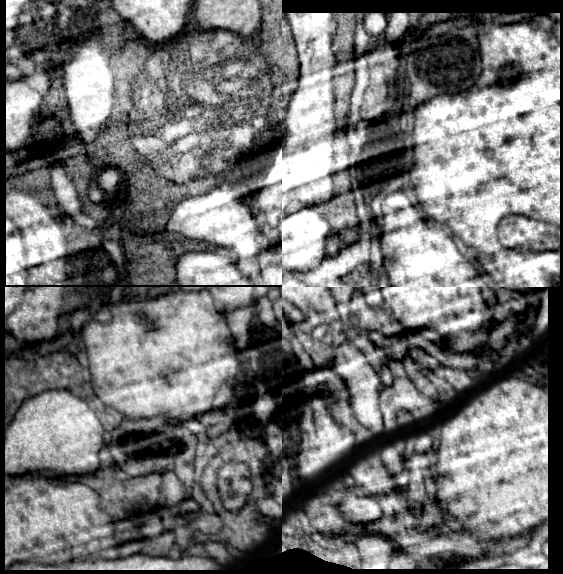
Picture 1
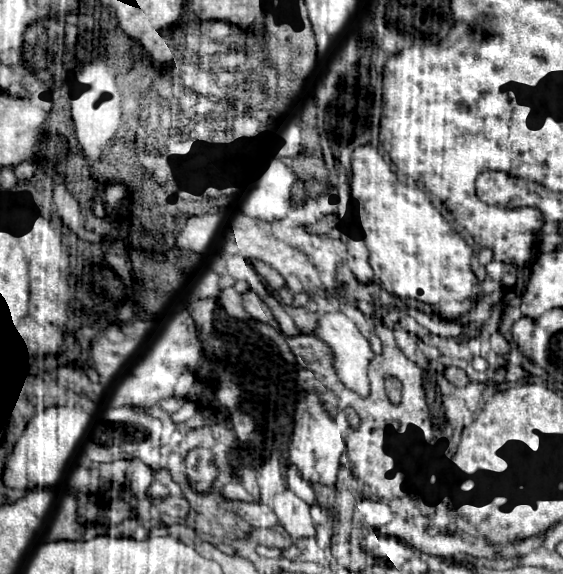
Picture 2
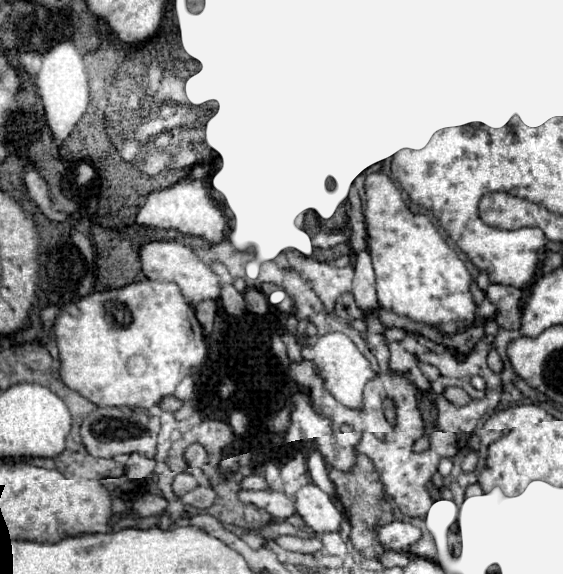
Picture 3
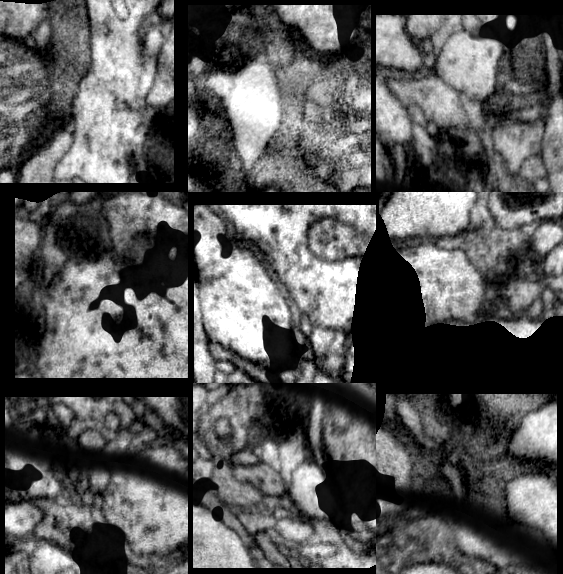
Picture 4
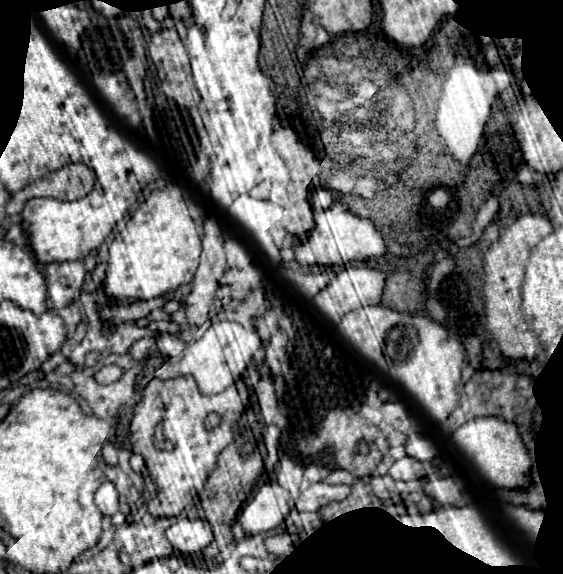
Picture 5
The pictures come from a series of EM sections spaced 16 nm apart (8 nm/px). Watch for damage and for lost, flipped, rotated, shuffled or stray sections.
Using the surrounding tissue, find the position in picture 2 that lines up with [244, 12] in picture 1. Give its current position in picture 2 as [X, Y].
[244, 4]

